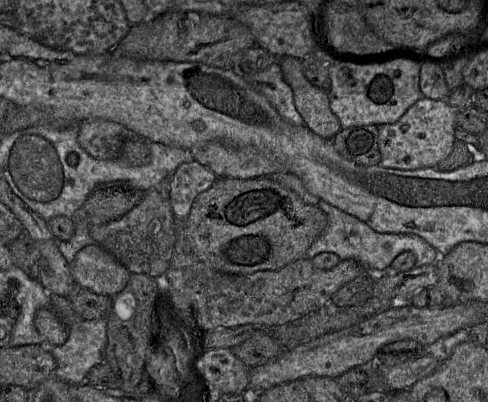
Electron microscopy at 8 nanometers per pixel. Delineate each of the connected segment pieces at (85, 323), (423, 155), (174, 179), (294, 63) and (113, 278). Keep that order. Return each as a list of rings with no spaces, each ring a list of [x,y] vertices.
[[[107,318],[83,320],[69,328],[67,341],[48,347],[56,361],[53,375],[70,385],[85,382],[90,370],[106,359]]]
[[[423,96],[396,122],[379,125],[380,165],[404,170],[436,167],[452,152],[456,128],[456,109],[447,100]]]
[[[196,160],[182,163],[170,177],[170,201],[177,222],[183,222],[201,192],[207,190],[218,177]]]
[[[292,56],[278,59],[284,81],[293,91],[295,107],[305,125],[322,138],[332,139],[342,126],[330,108],[328,92],[307,80],[301,59]]]
[[[97,243],[82,248],[70,263],[77,286],[114,297],[127,285],[131,272]]]

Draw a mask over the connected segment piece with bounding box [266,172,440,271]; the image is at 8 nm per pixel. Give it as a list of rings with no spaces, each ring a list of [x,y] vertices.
[[[274,172],[266,176],[295,192],[305,203],[318,206],[326,214],[327,226],[325,230],[307,250],[306,257],[310,259],[322,252],[332,252],[338,255],[341,260],[353,259],[359,262],[368,271],[384,271],[404,251],[411,251],[415,254],[415,266],[435,263],[440,258],[440,253],[427,241],[417,235],[380,233],[375,231],[355,216],[309,193],[299,177],[290,172]]]

